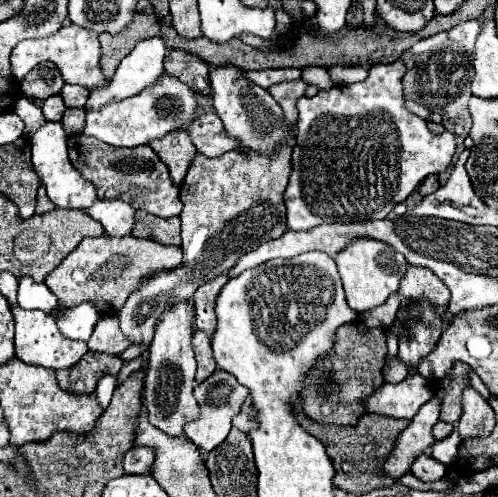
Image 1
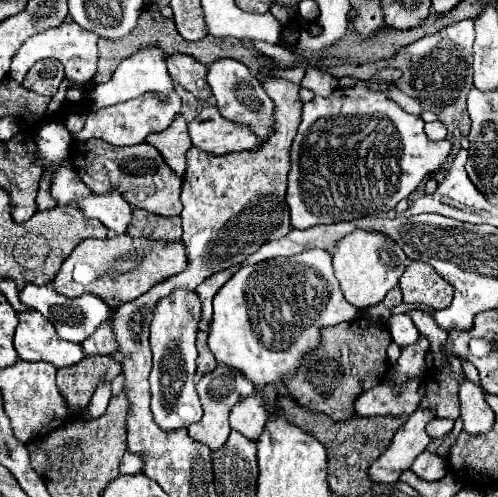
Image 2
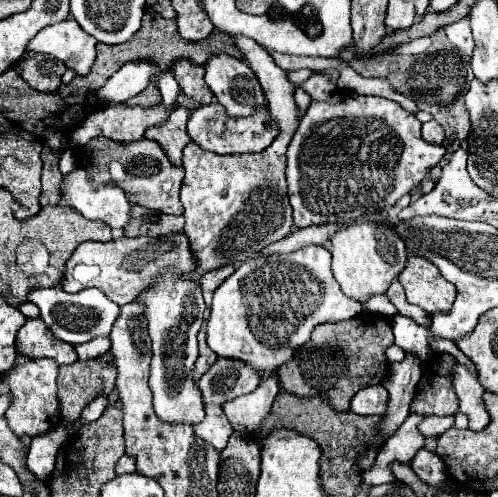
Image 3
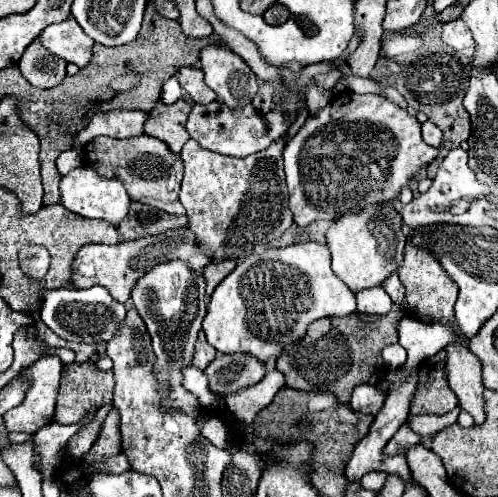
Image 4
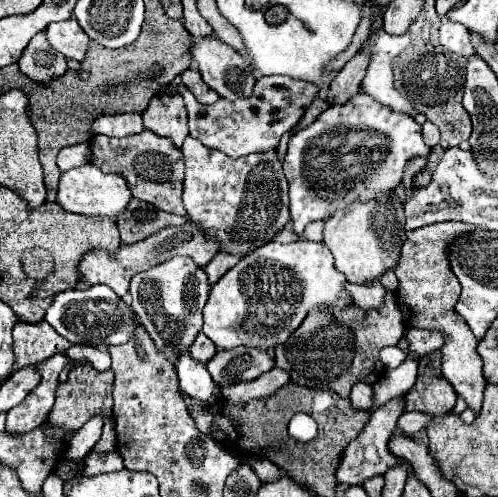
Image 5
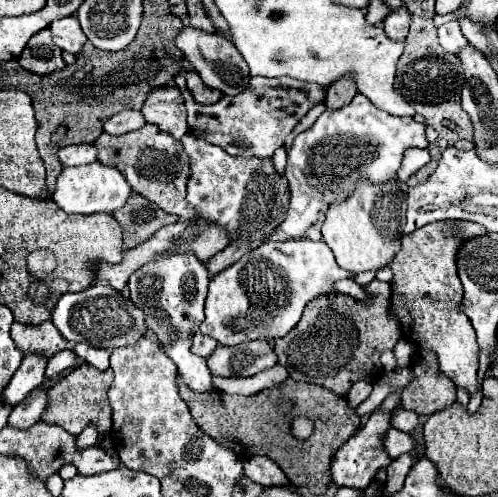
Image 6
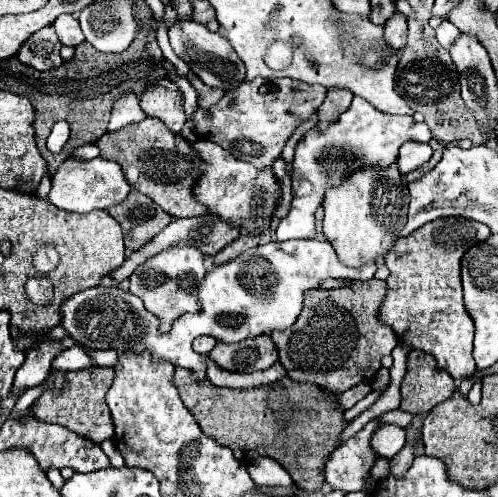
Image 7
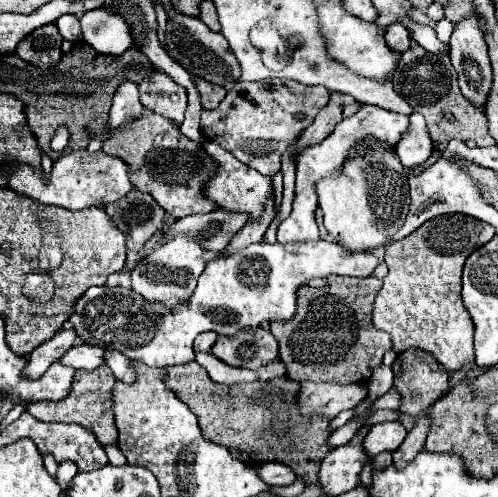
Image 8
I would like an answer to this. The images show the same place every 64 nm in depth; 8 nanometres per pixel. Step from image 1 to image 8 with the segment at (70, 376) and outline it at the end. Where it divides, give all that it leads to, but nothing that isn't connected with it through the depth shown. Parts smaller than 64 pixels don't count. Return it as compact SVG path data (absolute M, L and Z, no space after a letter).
M102 364L96 370L76 370L74 374L74 382L70 386L70 392L66 398L58 400L58 402L50 402L50 400L38 400L32 402L28 406L28 412L42 420L42 422L64 422L64 424L78 424L86 430L90 430L96 440L106 446L106 444L116 444L116 424L114 424L114 416L112 416L112 386L116 384L116 378L112 374L112 370Z

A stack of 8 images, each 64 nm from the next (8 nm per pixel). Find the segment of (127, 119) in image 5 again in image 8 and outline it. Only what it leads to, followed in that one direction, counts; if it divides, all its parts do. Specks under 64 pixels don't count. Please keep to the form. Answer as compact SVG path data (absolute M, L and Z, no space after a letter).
M122 84L116 90L114 104L110 110L110 126L118 128L122 122L126 122L128 116L140 118L144 114L144 108L138 100L138 86L136 84Z

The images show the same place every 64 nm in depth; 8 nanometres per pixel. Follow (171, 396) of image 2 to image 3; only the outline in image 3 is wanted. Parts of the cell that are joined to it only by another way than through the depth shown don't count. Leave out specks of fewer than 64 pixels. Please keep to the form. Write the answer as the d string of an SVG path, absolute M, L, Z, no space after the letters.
M168 270L156 280L152 288L146 288L138 300L146 306L148 330L152 340L152 370L150 388L154 394L152 406L156 416L166 424L198 424L204 418L204 406L200 390L194 384L194 362L198 358L196 334L204 320L204 300L200 284L196 280L182 280L182 272Z

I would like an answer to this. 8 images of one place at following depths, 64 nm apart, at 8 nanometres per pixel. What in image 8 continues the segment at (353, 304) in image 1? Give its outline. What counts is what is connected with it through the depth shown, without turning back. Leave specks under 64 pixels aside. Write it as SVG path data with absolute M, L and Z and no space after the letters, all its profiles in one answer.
M356 148L346 160L338 178L328 178L318 184L318 200L324 212L328 234L348 252L372 252L386 246L406 220L410 194L408 176L396 152L372 152Z

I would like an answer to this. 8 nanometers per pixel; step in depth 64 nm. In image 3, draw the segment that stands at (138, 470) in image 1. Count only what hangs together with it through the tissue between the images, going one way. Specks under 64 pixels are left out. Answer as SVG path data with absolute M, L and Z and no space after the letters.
M124 454L116 464L116 474L130 474L130 472L136 472L136 460Z

